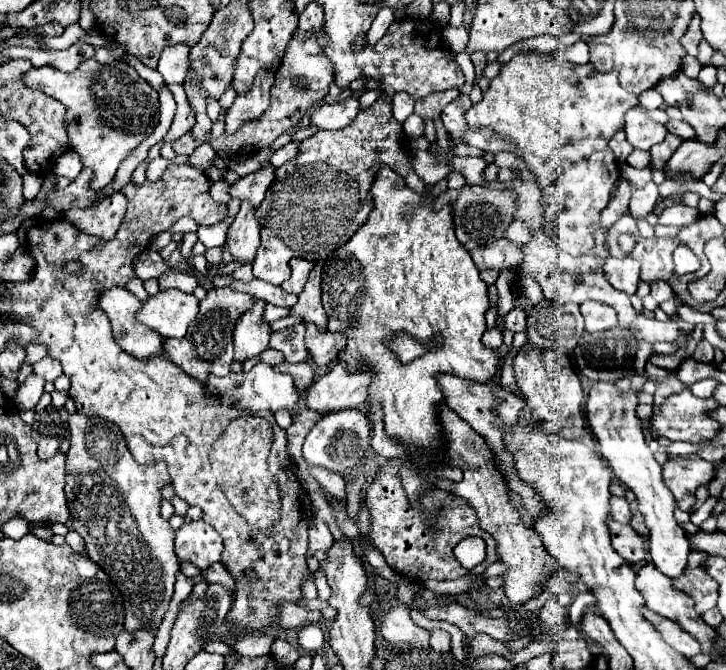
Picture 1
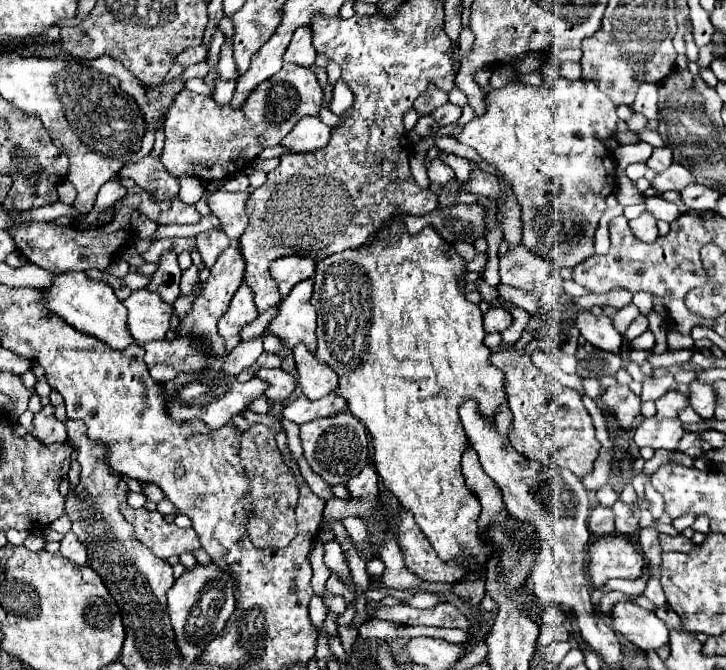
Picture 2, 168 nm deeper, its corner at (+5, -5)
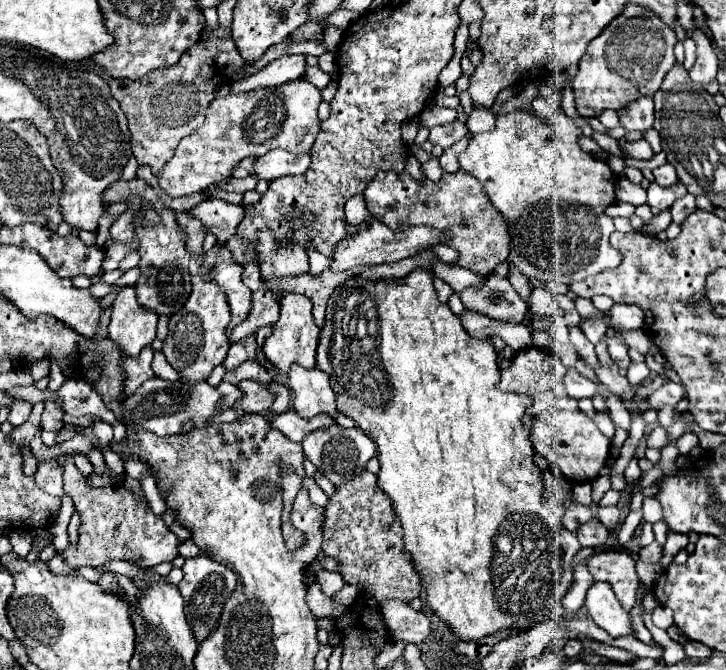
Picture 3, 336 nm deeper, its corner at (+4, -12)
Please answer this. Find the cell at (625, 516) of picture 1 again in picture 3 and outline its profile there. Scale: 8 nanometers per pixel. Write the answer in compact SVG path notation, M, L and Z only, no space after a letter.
M590 520L590 522L586 522L586 524L582 524L578 528L576 538L578 538L578 542L582 546L596 546L596 548L600 548L600 546L604 546L608 542L610 532L608 532L608 528L602 522Z

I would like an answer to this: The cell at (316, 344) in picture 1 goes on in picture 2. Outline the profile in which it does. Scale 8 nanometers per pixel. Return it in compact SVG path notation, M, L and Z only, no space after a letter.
M303 343L293 349L293 357L299 371L299 387L309 399L319 399L337 389L337 373L331 369L331 365L321 363L317 355L311 353Z

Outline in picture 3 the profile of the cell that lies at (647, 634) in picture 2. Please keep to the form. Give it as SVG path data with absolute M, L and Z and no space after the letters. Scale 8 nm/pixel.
M594 582L586 594L584 606L590 618L610 636L632 634L630 614L624 612L624 608L620 608L620 602L616 600L610 584Z

